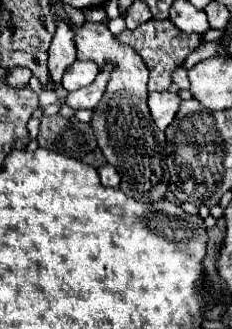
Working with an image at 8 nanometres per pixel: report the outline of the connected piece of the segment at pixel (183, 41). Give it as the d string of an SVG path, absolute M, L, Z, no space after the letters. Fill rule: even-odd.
M151 19L143 25L139 25L137 29L129 31L125 29L123 33L117 35L119 43L127 43L129 47L133 47L141 59L145 61L151 77L149 77L149 91L167 91L171 85L171 73L183 65L183 61L187 59L187 55L199 47L199 43L203 41L201 35L187 35L185 31L179 31L169 19L165 21L157 21Z

